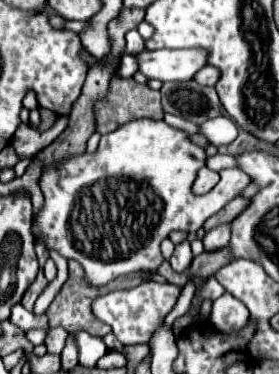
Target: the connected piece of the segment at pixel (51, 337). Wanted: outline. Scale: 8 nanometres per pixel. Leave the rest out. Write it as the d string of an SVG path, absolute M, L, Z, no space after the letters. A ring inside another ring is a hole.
M51 328L49 334L47 334L47 338L45 338L47 352L49 352L49 354L61 354L67 336L69 336L69 334L67 334L63 328Z

